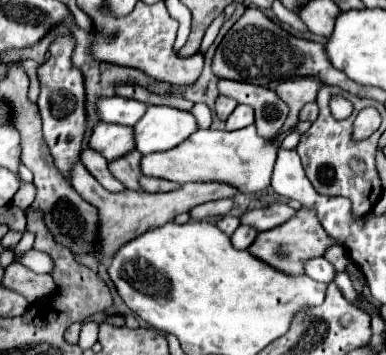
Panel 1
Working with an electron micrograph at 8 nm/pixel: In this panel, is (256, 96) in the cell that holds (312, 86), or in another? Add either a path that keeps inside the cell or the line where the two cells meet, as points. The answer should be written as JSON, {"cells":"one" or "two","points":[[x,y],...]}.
{"cells":"two","points":[[269,139],[282,129],[289,112],[288,105],[276,94],[273,87]]}

